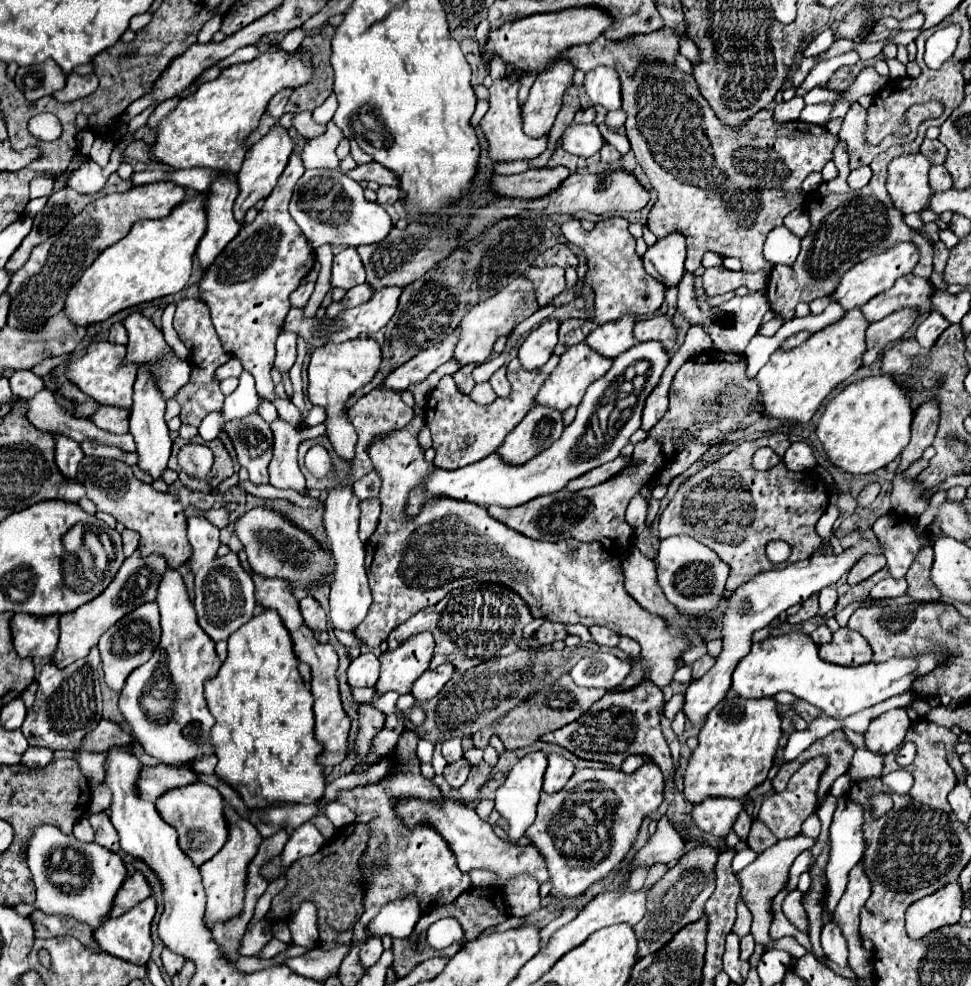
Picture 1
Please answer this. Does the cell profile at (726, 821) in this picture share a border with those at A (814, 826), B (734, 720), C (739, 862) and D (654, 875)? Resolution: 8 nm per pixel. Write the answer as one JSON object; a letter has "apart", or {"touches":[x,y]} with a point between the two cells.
{"A":"apart","B":{"touches":[717,797]},"C":"apart","D":"apart"}

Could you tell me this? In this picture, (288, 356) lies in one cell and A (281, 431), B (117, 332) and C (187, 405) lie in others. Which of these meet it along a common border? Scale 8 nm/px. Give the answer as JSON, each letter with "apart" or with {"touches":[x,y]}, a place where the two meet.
{"A":"apart","B":"apart","C":"apart"}

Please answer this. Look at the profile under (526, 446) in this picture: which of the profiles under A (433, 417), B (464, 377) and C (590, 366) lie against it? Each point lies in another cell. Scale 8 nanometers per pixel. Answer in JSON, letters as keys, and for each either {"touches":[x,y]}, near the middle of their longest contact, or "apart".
{"A":{"touches":[513,429]},"B":"apart","C":{"touches":[549,407]}}

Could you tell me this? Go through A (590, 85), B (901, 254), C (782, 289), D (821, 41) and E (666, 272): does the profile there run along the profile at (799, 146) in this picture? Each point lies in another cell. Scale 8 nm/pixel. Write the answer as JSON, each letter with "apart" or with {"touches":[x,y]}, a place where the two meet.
{"A":{"touches":[620,87]},"B":"apart","C":{"touches":[833,150]},"D":"apart","E":{"touches":[685,245]}}

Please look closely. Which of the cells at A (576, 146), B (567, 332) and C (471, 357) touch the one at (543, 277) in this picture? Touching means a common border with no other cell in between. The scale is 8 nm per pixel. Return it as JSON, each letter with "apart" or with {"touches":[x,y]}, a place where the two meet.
{"A":"apart","B":"apart","C":{"touches":[533,289]}}

